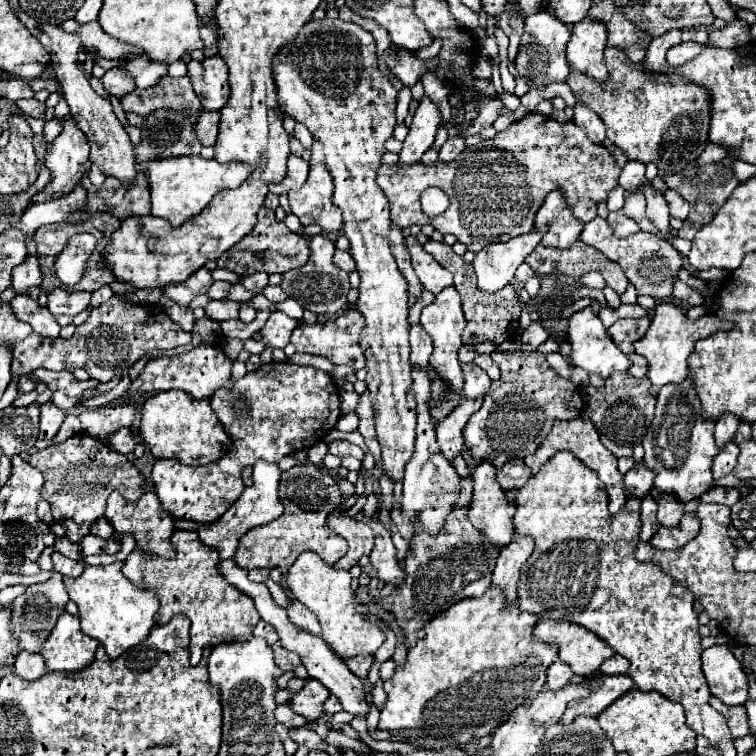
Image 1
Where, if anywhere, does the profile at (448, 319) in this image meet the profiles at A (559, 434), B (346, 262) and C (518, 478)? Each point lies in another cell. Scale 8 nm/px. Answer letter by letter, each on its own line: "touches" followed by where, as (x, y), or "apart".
A: apart
B: apart
C: apart

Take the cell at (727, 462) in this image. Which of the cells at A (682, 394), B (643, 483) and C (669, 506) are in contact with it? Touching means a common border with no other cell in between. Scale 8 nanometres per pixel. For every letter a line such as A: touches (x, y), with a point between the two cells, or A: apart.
A: touches (712, 463)
B: apart
C: apart

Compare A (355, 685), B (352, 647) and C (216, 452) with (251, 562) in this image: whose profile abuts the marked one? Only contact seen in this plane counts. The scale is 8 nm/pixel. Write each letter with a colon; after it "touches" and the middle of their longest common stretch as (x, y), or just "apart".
A: touches (240, 565)
B: touches (311, 551)
C: apart

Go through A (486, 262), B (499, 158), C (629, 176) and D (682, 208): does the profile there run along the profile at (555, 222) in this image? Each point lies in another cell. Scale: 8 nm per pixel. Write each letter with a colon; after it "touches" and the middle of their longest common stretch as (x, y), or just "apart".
A: touches (542, 235)
B: touches (565, 199)
C: apart
D: apart

